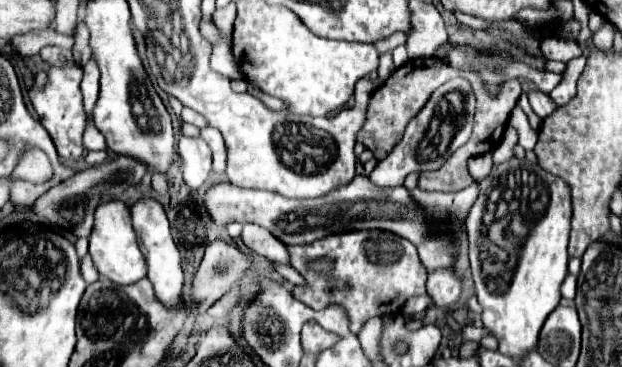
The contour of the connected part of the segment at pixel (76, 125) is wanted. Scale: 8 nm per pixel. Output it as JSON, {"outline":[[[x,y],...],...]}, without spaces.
{"outline":[[[79,64],[57,68],[57,66],[43,66],[33,80],[33,86],[29,88],[29,100],[39,114],[41,124],[49,132],[49,136],[55,142],[55,148],[63,162],[75,162],[83,154],[83,130],[85,130],[85,108],[83,108],[83,96],[81,96],[81,76],[83,68]]]}

